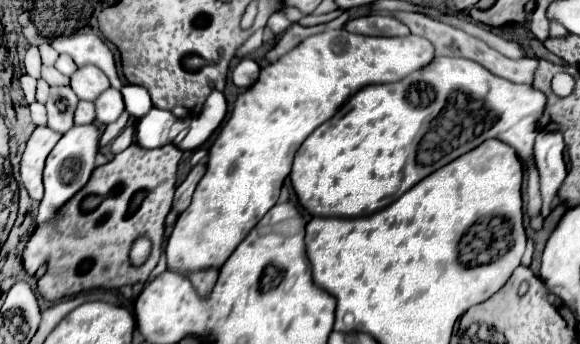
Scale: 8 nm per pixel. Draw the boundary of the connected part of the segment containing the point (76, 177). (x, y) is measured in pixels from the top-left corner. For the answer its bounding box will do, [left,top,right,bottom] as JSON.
[38,124,98,224]

